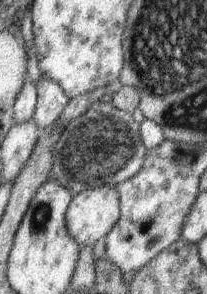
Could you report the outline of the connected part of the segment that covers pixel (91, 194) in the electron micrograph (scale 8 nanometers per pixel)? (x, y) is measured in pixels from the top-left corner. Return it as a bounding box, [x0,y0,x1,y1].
[65,185,120,246]

